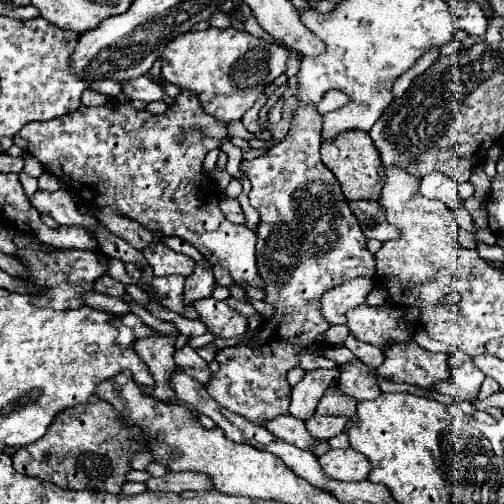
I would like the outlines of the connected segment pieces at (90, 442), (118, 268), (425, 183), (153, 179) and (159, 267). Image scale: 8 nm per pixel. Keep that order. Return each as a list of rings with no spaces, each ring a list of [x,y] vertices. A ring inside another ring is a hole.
[[[93,401],[63,409],[49,425],[45,437],[15,451],[15,471],[43,481],[51,481],[63,489],[95,489],[107,493],[121,493],[127,471],[131,471],[131,457],[139,451],[147,451],[147,441],[141,429],[123,427],[115,409],[105,401]],[[129,435],[129,449],[125,451],[119,437]]]
[[[109,259],[109,275],[113,277],[113,279],[117,279],[117,281],[121,281],[123,285],[137,285],[137,287],[141,287],[141,283],[139,283],[139,279],[131,279],[129,275],[127,275],[127,271],[125,271],[125,265],[119,261],[119,259]]]
[[[429,173],[421,179],[419,191],[423,197],[427,199],[439,199],[441,203],[445,203],[451,211],[457,211],[461,207],[461,197],[457,193],[457,183],[449,177],[445,177],[443,173]]]
[[[181,91],[181,93],[173,99],[173,103],[167,107],[167,111],[165,111],[165,113],[159,113],[159,115],[153,115],[153,113],[149,113],[147,109],[137,111],[137,109],[131,105],[131,101],[121,103],[121,101],[117,101],[117,99],[109,99],[107,103],[103,103],[103,105],[99,105],[99,107],[85,107],[85,105],[83,105],[81,109],[77,109],[77,113],[67,113],[65,117],[57,117],[57,119],[53,119],[53,121],[33,121],[33,123],[25,125],[25,127],[21,129],[19,135],[29,143],[29,145],[27,145],[27,151],[29,151],[33,157],[37,157],[37,159],[41,161],[41,165],[43,165],[51,175],[59,177],[59,179],[63,181],[63,185],[67,185],[67,187],[71,187],[71,189],[77,189],[77,193],[79,193],[79,197],[81,197],[83,201],[93,201],[97,207],[113,205],[113,207],[117,207],[117,211],[119,211],[123,217],[129,217],[129,219],[133,219],[133,221],[145,225],[145,227],[151,229],[151,231],[161,231],[161,233],[167,235],[167,237],[179,237],[179,239],[187,241],[187,243],[193,245],[211,265],[221,265],[221,267],[225,267],[225,269],[233,275],[233,279],[235,279],[237,285],[241,285],[241,283],[243,283],[243,285],[253,285],[253,287],[261,287],[261,285],[263,285],[261,277],[257,275],[257,263],[255,263],[255,243],[257,243],[255,233],[253,233],[251,229],[247,229],[245,225],[233,225],[233,223],[229,223],[229,221],[225,219],[225,215],[219,211],[219,199],[217,199],[217,197],[219,197],[219,189],[215,189],[215,185],[213,185],[213,183],[209,181],[209,177],[203,173],[203,159],[205,159],[205,155],[207,155],[211,149],[219,149],[219,147],[221,147],[221,141],[227,139],[227,125],[225,125],[223,121],[217,121],[215,117],[209,117],[209,115],[203,111],[203,107],[201,107],[199,99],[195,97],[195,93]]]
[[[163,243],[147,247],[143,253],[153,269],[153,275],[157,275],[157,277],[165,277],[165,275],[189,277],[195,269],[195,261],[191,257],[177,253],[177,251],[171,251]]]

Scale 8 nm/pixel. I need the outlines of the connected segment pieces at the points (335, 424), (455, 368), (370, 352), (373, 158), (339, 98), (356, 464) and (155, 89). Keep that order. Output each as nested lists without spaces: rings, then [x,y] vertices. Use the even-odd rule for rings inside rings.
[[[313,415],[311,419],[305,421],[307,431],[317,437],[317,439],[331,439],[335,435],[339,435],[345,429],[345,423],[349,419],[347,417],[333,417],[333,415]]]
[[[459,349],[451,351],[449,357],[449,367],[451,367],[451,379],[457,385],[457,393],[451,393],[455,401],[475,401],[479,387],[485,379],[485,375],[473,365],[471,357],[461,353]]]
[[[349,335],[349,339],[345,341],[345,347],[361,361],[365,363],[367,367],[371,369],[377,369],[381,363],[383,363],[383,351],[373,347],[373,345],[365,345],[361,341],[357,341],[353,335]]]
[[[347,131],[337,135],[333,141],[321,145],[321,161],[329,167],[329,171],[341,183],[341,189],[349,201],[357,199],[371,199],[379,201],[381,189],[385,185],[385,171],[379,159],[379,153],[365,131]]]
[[[329,91],[321,103],[317,103],[317,111],[319,113],[325,113],[325,111],[335,111],[343,105],[349,103],[349,95],[341,93],[341,91]]]
[[[329,449],[319,457],[323,471],[337,481],[363,481],[371,471],[371,463],[355,449]]]
[[[137,77],[133,81],[125,81],[121,83],[121,91],[129,97],[129,99],[141,99],[145,103],[151,103],[151,101],[159,101],[163,99],[163,89],[153,83],[149,77]]]

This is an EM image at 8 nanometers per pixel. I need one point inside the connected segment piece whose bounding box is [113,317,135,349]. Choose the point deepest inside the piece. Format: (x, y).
(125, 338)

